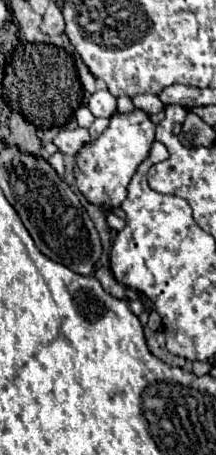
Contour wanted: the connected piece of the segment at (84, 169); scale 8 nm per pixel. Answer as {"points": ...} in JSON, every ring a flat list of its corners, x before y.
{"points":[[135,109,131,113,113,113,109,119,109,127,101,133,101,137,89,145,83,147,77,153,77,165,75,165,75,177,79,191,99,207,109,203,111,207,119,207,121,199,127,195,129,179,133,177,133,171,149,155,149,147,155,141,155,123,143,113,141,109]]}

